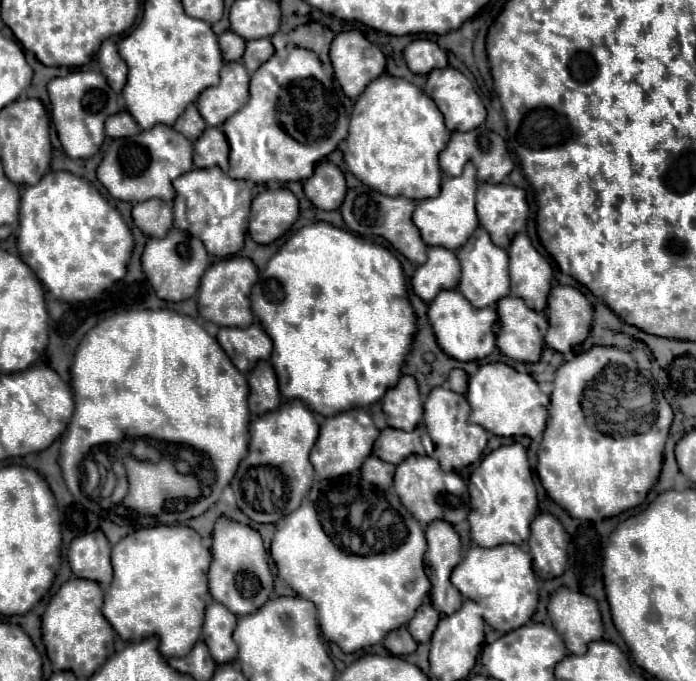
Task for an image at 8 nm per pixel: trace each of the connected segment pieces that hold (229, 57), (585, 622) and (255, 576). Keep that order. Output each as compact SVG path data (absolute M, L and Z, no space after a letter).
M224 31L218 37L218 43L220 43L220 51L222 51L224 61L240 61L242 59L246 41L240 39L240 35L236 35L234 31Z
M560 587L550 597L548 615L568 651L574 655L584 655L588 643L602 639L604 627L598 603L584 593Z
M220 515L220 519L214 525L210 551L212 551L212 563L208 571L208 581L210 581L208 587L214 601L228 607L234 615L250 615L256 609L260 609L272 595L274 587L274 577L270 573L268 555L260 533L250 525Z

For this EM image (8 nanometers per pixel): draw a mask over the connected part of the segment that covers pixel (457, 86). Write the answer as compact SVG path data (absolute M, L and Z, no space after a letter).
M434 69L428 75L426 95L434 99L450 131L472 131L486 119L486 109L468 77L458 69Z

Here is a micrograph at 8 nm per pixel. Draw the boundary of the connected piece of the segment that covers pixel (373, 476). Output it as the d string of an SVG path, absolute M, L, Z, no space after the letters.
M370 455L364 461L364 467L362 467L362 479L366 483L372 483L372 485L380 487L380 489L390 489L394 469L396 467L392 463L384 463L382 459L376 459L374 455Z

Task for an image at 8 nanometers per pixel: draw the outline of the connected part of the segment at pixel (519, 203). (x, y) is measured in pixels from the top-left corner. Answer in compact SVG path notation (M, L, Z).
M479 184L475 207L479 225L490 233L492 243L502 249L508 249L514 235L526 227L526 193L514 185Z

